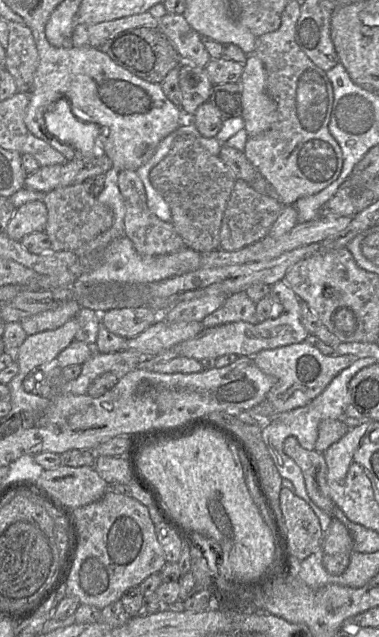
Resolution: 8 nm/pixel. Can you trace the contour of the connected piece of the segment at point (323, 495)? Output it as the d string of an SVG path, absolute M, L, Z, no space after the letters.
M288 437L284 442L285 453L300 467L311 500L324 512L331 515L335 504L327 485L327 464L323 453L304 449L297 438Z

